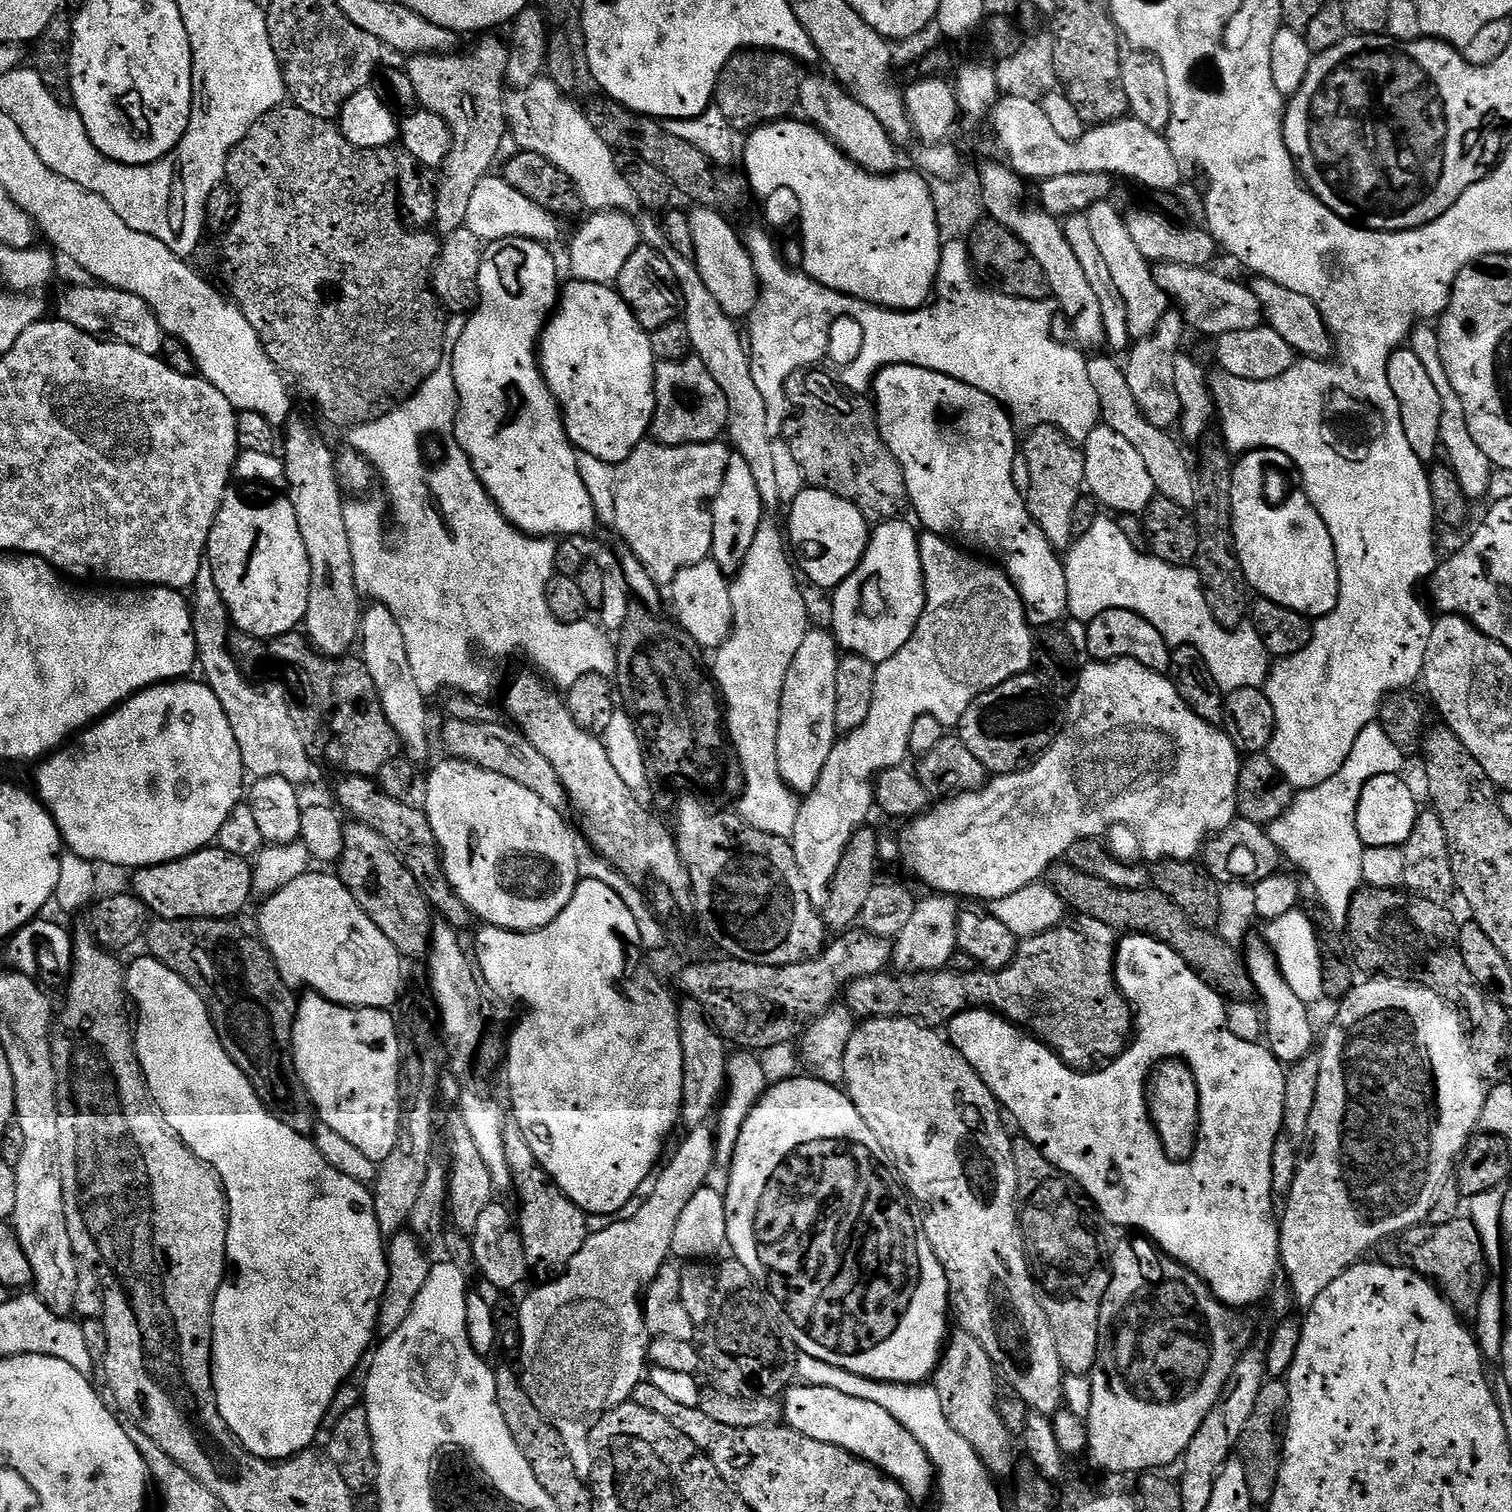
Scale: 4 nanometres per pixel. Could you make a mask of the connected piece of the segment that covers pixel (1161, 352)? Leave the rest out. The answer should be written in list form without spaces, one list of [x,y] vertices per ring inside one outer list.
[[[1170,310],[1158,322],[1158,326],[1145,339],[1135,341],[1127,355],[1128,364],[1123,365],[1126,383],[1130,390],[1134,390],[1134,399],[1138,401],[1138,410],[1154,426],[1165,430],[1172,430],[1180,423],[1182,402],[1178,398],[1178,389],[1174,387],[1174,362],[1181,355],[1180,343],[1186,333],[1185,320],[1181,313]]]

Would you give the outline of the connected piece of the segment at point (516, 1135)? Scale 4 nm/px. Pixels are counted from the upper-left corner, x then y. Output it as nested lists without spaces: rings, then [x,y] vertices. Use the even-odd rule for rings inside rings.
[[[515,1118],[505,1119],[504,1145],[508,1169],[512,1171],[514,1192],[520,1195],[518,1227],[531,1275],[537,1276],[540,1282],[555,1280],[587,1242],[590,1235],[589,1217],[553,1182],[538,1158],[534,1158],[534,1150],[530,1150],[530,1142],[526,1142],[522,1126],[518,1126]]]

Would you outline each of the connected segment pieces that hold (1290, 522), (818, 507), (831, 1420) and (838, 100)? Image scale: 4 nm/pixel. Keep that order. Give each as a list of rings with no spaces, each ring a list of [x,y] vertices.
[[[1254,448],[1235,461],[1232,529],[1236,553],[1248,587],[1257,597],[1278,602],[1278,606],[1286,606],[1306,617],[1319,618],[1338,606],[1340,593],[1340,571],[1330,530],[1326,530],[1326,522],[1322,522],[1303,490],[1296,490],[1281,504],[1268,497],[1268,484],[1293,472],[1291,458],[1273,448]]]
[[[811,486],[794,498],[787,512],[786,540],[799,571],[820,588],[836,589],[864,557],[870,535],[868,521],[850,502]]]
[[[811,1386],[789,1387],[782,1397],[782,1416],[787,1427],[793,1428],[795,1432],[806,1434],[806,1438],[814,1438],[823,1444],[833,1444],[842,1450],[851,1452],[852,1455],[860,1457],[861,1460],[872,1464],[881,1472],[890,1477],[891,1480],[899,1482],[913,1501],[921,1502],[934,1492],[934,1465],[928,1451],[923,1448],[919,1441],[910,1434],[890,1415],[882,1406],[874,1402],[866,1402],[862,1398],[850,1398],[850,1394],[838,1394],[833,1388],[813,1388]]]
[[[805,75],[800,81],[800,102],[799,111],[803,119],[812,127],[820,129],[848,159],[856,163],[857,168],[865,168],[867,172],[877,174],[891,174],[901,167],[900,156],[897,145],[892,143],[890,134],[862,106],[854,99],[852,93],[837,82],[831,75],[825,76],[808,76]]]

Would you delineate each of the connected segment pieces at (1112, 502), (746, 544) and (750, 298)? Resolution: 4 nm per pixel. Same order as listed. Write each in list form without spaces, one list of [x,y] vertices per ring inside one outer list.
[[[1097,425],[1084,443],[1083,454],[1085,487],[1103,507],[1108,506],[1118,514],[1140,514],[1148,508],[1156,494],[1153,480],[1138,450],[1122,434],[1108,425]]]
[[[735,454],[729,455],[726,474],[722,478],[722,486],[712,501],[712,550],[710,559],[724,571],[724,575],[734,578],[742,564],[746,562],[746,553],[754,542],[754,534],[758,534],[758,526],[766,519],[766,509],[762,502],[762,494],[758,494],[758,485],[754,483],[754,474],[750,466]]]
[[[696,206],[688,212],[690,230],[694,230],[694,263],[702,274],[702,282],[706,282],[706,290],[714,294],[714,299],[718,301],[718,306],[722,306],[724,313],[733,318],[747,318],[756,309],[760,283],[741,233],[735,232],[728,220],[731,219],[725,213],[712,208]]]

